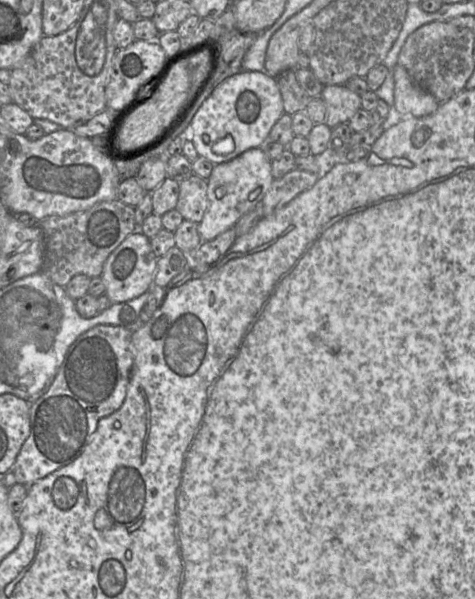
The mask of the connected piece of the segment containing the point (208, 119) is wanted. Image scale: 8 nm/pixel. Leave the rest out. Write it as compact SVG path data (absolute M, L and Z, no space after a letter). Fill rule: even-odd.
M240 70L221 82L202 103L190 123L190 139L199 155L214 165L228 162L246 150L262 147L272 127L284 114L276 79L266 72Z

